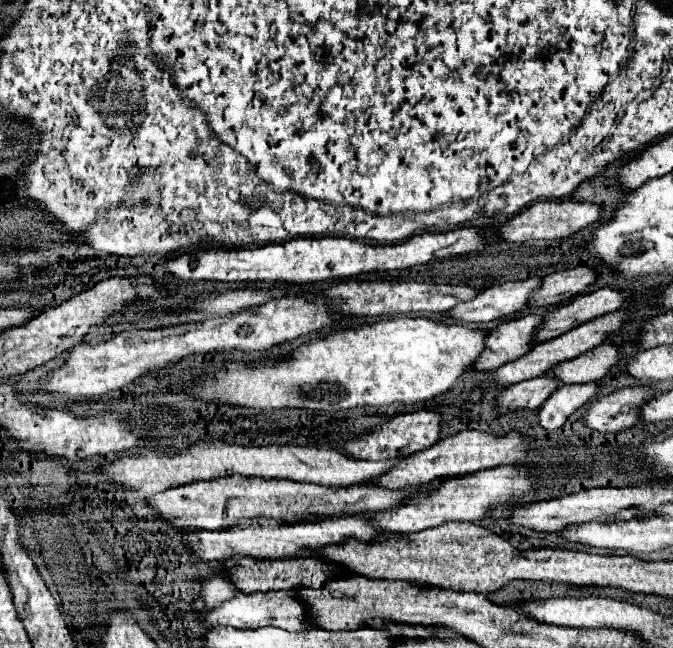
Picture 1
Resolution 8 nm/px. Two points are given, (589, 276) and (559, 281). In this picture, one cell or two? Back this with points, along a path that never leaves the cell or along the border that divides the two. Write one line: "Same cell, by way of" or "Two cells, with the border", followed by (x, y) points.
Same cell, by way of (574, 286)

